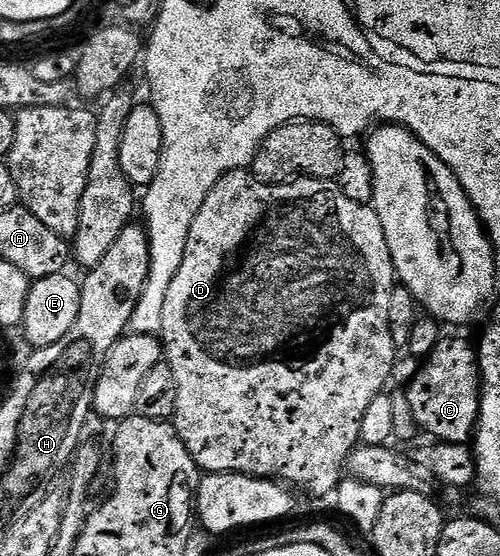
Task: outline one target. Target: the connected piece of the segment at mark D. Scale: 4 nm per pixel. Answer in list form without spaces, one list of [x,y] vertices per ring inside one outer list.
[[[245,168],[230,171],[212,187],[192,223],[184,261],[164,303],[160,335],[165,343],[165,362],[173,369],[178,385],[172,422],[180,441],[186,443],[188,453],[194,458],[194,464],[203,472],[273,479],[295,488],[307,487],[314,495],[337,492],[344,479],[342,470],[343,473],[347,470],[350,455],[359,446],[364,412],[368,405],[372,405],[372,397],[387,390],[386,382],[394,371],[394,331],[390,328],[390,310],[394,307],[396,276],[392,253],[373,206],[352,201],[340,188],[334,191],[337,185],[331,180],[305,177],[288,183],[264,183]]]

